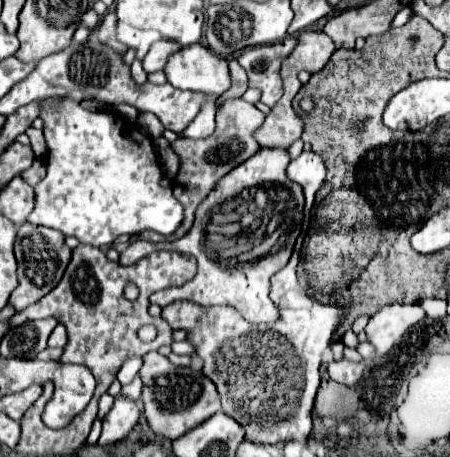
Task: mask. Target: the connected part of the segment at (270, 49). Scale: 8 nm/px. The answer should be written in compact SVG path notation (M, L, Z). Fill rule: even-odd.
M285 37L279 43L273 45L261 45L245 51L237 61L247 71L249 87L255 87L261 91L261 101L269 107L273 107L281 99L281 77L279 67L281 61L293 51L297 45L297 39Z

